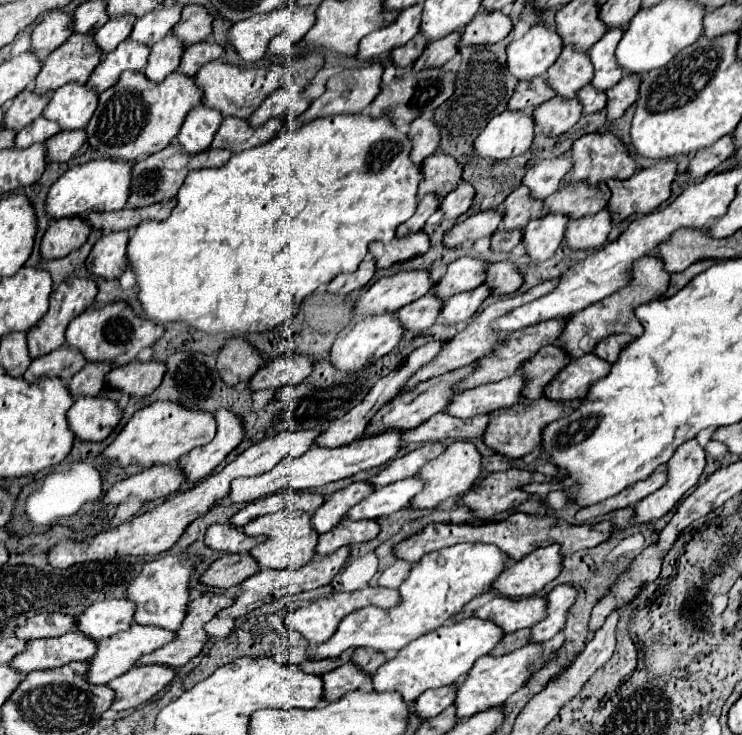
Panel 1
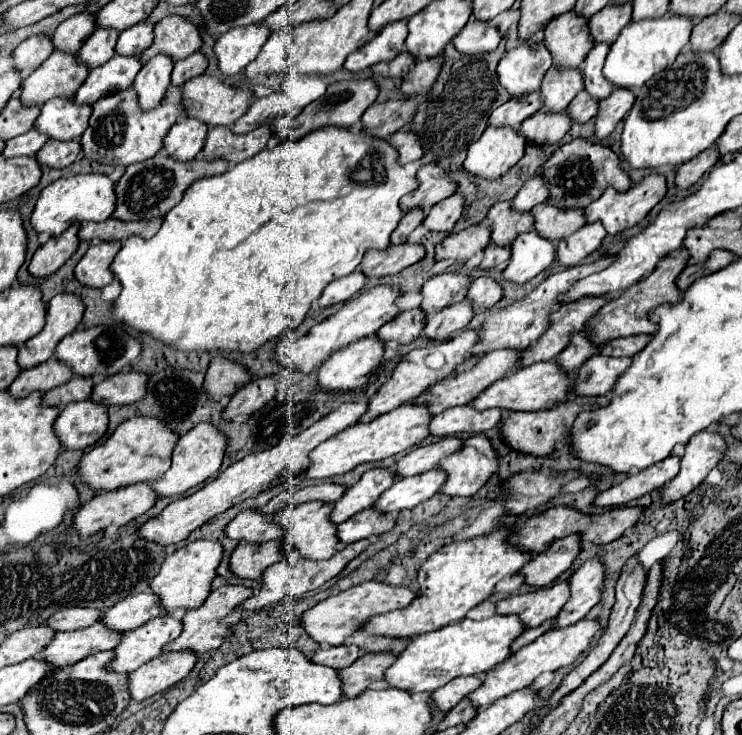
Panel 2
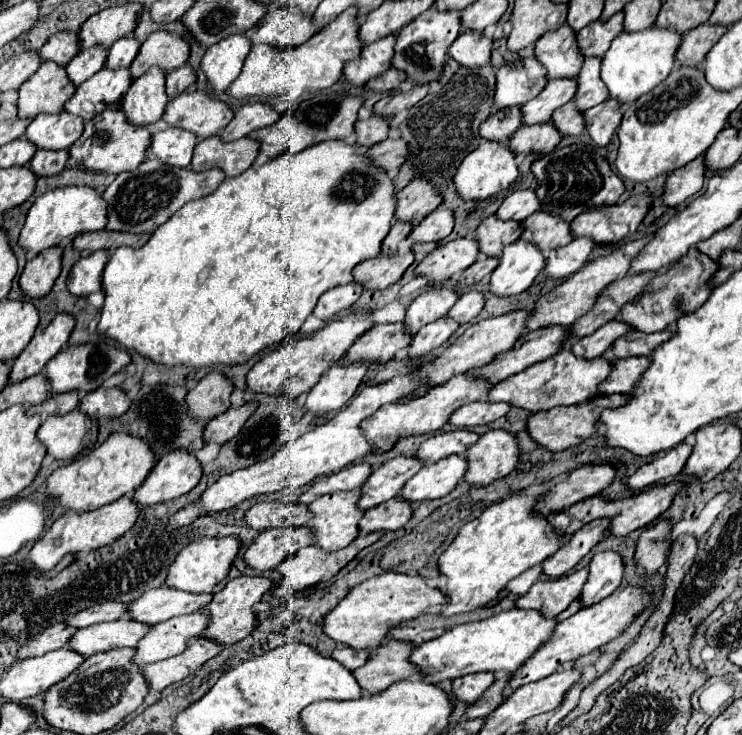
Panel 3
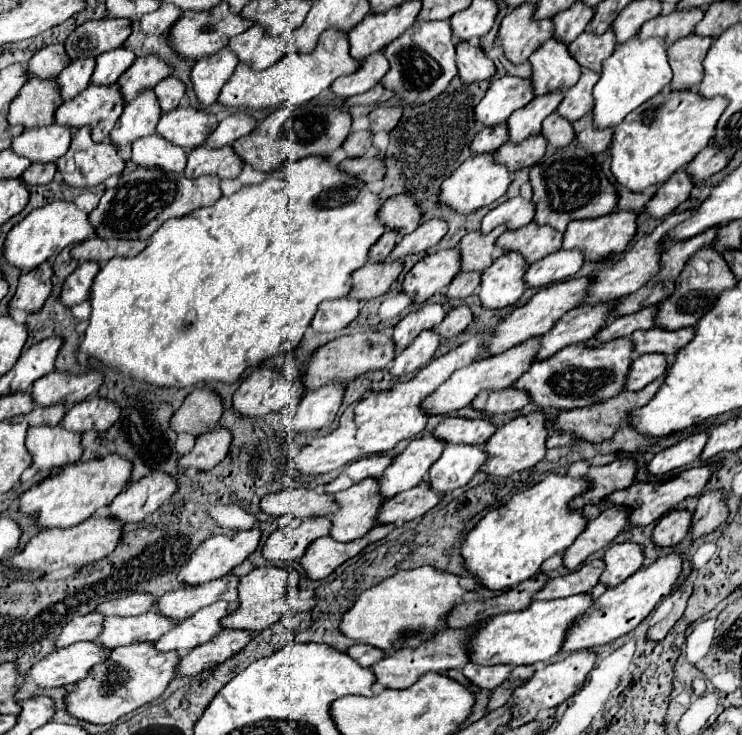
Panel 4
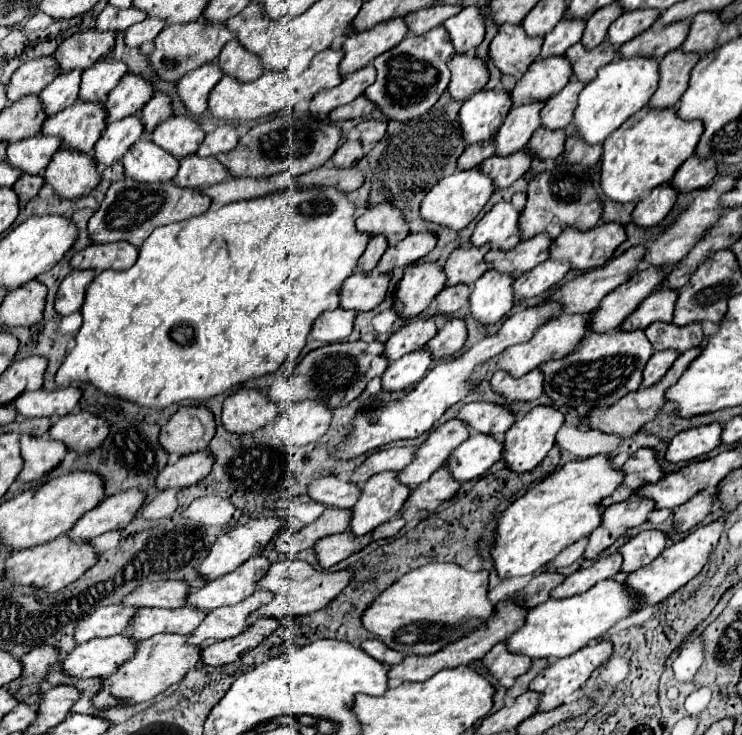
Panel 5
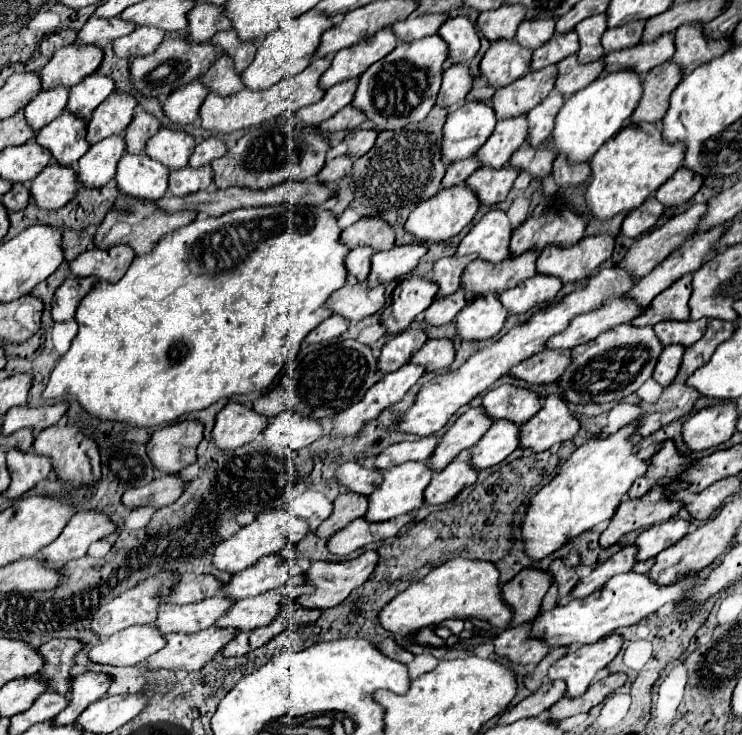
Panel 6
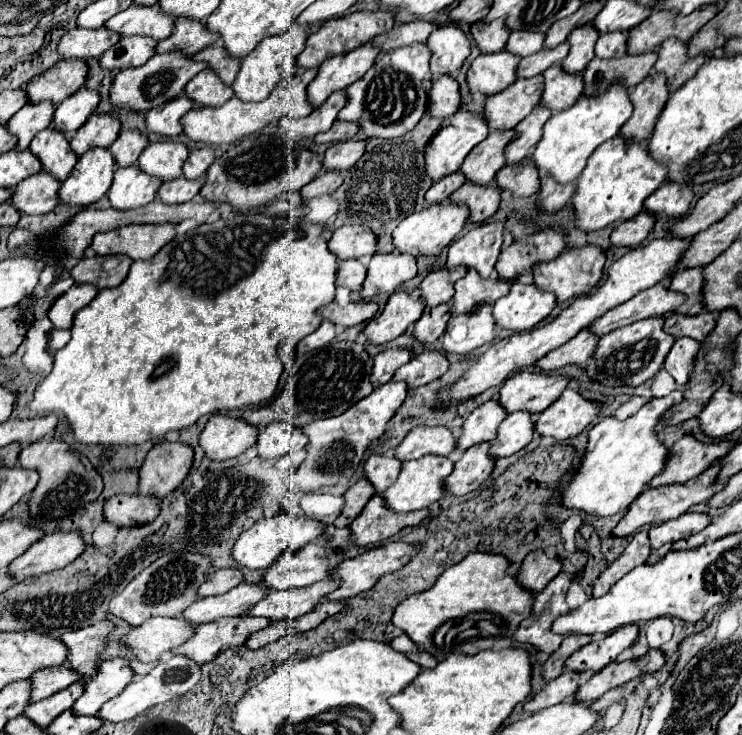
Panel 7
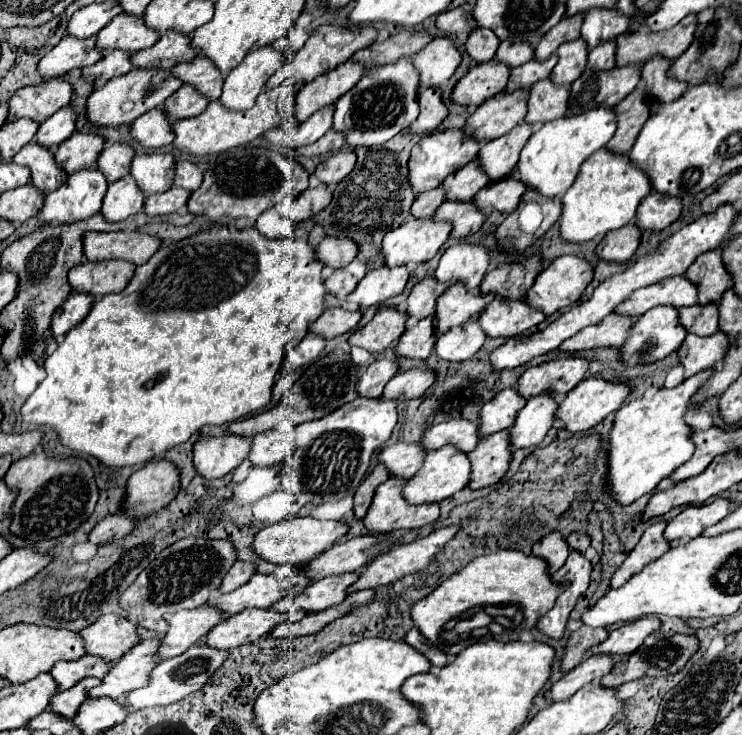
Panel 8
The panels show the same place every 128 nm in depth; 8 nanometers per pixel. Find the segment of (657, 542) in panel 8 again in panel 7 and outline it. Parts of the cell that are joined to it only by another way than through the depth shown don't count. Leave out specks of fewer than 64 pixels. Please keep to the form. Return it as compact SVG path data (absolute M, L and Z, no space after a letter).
M640 530L634 534L634 540L626 546L626 550L620 554L620 558L616 558L606 570L600 572L600 576L594 580L592 584L592 596L602 596L604 592L608 592L608 588L620 580L620 576L628 574L632 568L640 566L646 562L646 558L650 556L650 544L648 544L648 532Z

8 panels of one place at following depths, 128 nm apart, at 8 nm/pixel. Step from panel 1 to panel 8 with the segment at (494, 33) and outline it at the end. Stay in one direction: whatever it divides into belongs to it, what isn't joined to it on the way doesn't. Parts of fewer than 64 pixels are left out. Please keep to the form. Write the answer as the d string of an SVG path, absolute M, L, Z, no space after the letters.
M426 88L420 98L420 116L410 126L410 132L434 132L444 118L448 116L448 108L442 102L442 88Z

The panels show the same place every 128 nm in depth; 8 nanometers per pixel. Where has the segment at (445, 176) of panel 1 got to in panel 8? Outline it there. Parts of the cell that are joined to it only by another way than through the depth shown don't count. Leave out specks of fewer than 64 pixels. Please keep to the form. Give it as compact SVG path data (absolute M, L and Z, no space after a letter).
M326 236L320 246L316 248L316 254L320 262L324 262L330 268L346 268L358 254L358 244L350 238L334 238Z

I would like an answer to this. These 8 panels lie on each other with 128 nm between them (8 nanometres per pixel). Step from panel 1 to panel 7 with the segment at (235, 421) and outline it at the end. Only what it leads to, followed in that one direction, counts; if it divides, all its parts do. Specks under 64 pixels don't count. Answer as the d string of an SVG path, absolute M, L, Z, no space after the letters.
M80 530L54 532L32 544L32 548L24 552L24 556L18 556L8 570L12 576L22 576L20 580L32 578L42 572L64 568L66 564L74 562L84 552L84 548L86 544Z

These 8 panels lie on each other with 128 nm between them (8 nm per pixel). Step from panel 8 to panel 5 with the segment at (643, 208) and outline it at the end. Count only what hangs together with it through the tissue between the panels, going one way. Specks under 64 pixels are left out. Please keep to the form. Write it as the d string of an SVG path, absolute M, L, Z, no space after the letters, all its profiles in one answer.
M692 156L688 162L684 162L676 176L672 178L672 184L676 186L676 192L688 194L692 190L706 188L716 176L716 162L714 160L704 160L700 156Z

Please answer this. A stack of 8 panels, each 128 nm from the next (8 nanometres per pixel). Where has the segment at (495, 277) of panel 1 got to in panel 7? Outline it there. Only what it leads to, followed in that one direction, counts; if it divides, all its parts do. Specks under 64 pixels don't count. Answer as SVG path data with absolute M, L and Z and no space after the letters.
M424 350L410 362L400 366L394 374L396 380L408 380L408 388L416 388L440 378L448 370L448 360L438 350Z

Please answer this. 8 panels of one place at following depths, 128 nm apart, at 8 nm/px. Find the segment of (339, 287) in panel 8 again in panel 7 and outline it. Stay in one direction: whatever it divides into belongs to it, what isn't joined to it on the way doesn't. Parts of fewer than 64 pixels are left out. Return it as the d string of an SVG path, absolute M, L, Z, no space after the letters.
M342 260L338 266L336 282L340 286L348 286L352 292L358 292L362 282L366 278L366 266L362 266L358 260Z

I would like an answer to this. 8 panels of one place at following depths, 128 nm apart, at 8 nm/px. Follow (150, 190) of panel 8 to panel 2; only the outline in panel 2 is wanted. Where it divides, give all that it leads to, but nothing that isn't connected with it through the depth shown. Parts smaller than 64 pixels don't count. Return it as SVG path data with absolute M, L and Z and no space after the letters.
M200 74L192 80L188 80L182 86L182 92L184 92L186 114L192 116L192 118L202 120L210 128L214 128L214 126L232 126L238 118L242 118L246 114L248 104L254 98L254 92L250 88L236 88L232 84L224 84L216 76L208 76L208 74Z

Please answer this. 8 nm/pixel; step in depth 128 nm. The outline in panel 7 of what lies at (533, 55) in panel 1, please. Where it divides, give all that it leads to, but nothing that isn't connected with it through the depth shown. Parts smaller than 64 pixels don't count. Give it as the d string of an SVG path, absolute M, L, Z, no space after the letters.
M458 110L456 114L452 114L444 122L444 126L438 130L438 134L428 144L426 156L424 156L426 172L430 176L434 176L434 182L448 176L448 174L452 174L452 172L456 172L462 166L464 158L470 154L470 150L476 144L480 144L488 136L488 132L490 132L490 128L488 128L488 122L486 122L482 112L462 112L462 110Z

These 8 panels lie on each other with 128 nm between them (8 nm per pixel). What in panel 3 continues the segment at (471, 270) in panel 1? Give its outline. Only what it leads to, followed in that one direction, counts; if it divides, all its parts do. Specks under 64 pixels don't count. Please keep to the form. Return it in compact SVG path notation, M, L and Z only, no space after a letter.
M430 288L416 296L406 312L406 328L410 336L414 336L424 324L446 316L456 300L458 294L452 288Z

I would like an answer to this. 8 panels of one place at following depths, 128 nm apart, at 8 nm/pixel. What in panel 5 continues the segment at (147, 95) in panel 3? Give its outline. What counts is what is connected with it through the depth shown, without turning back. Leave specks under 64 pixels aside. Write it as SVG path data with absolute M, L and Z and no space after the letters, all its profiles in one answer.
M132 114L132 116L126 116L122 120L116 120L116 122L108 124L102 138L94 146L96 162L104 164L104 166L110 166L110 164L122 160L126 150L142 134L144 134L144 124L142 124L140 114Z

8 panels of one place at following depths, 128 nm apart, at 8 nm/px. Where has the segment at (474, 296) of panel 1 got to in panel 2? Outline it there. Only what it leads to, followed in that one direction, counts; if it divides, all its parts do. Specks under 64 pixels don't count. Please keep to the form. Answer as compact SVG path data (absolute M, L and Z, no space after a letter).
M464 298L464 300L448 306L448 308L442 308L440 312L428 314L424 336L430 340L436 340L436 338L444 340L444 338L452 336L454 332L464 330L470 324L472 316L474 316L472 302L468 298Z

